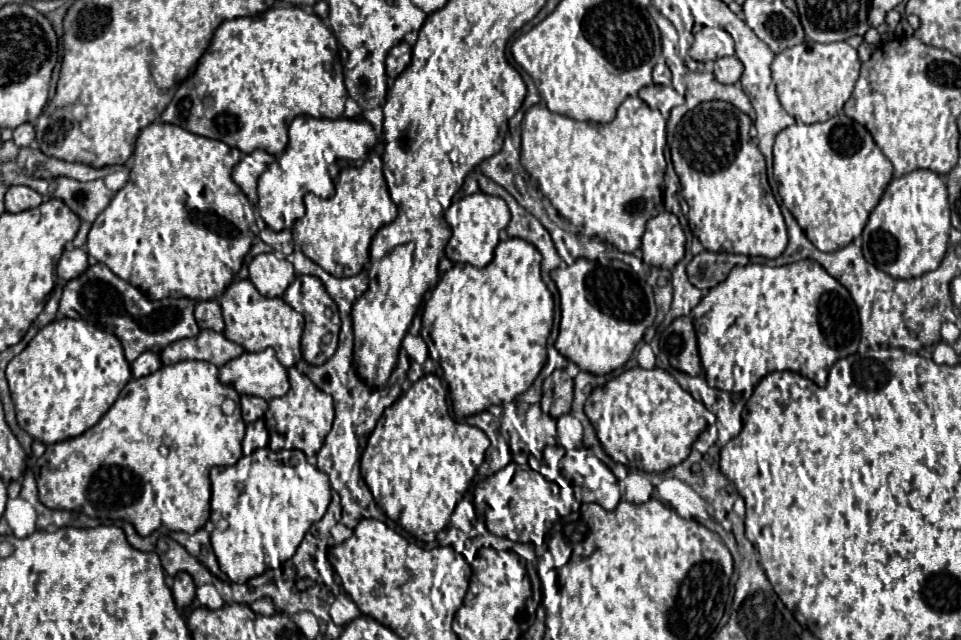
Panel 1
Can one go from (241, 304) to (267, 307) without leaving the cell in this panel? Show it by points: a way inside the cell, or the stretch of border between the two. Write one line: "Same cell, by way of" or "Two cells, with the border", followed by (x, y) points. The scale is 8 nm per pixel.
Same cell, by way of (254, 312)

